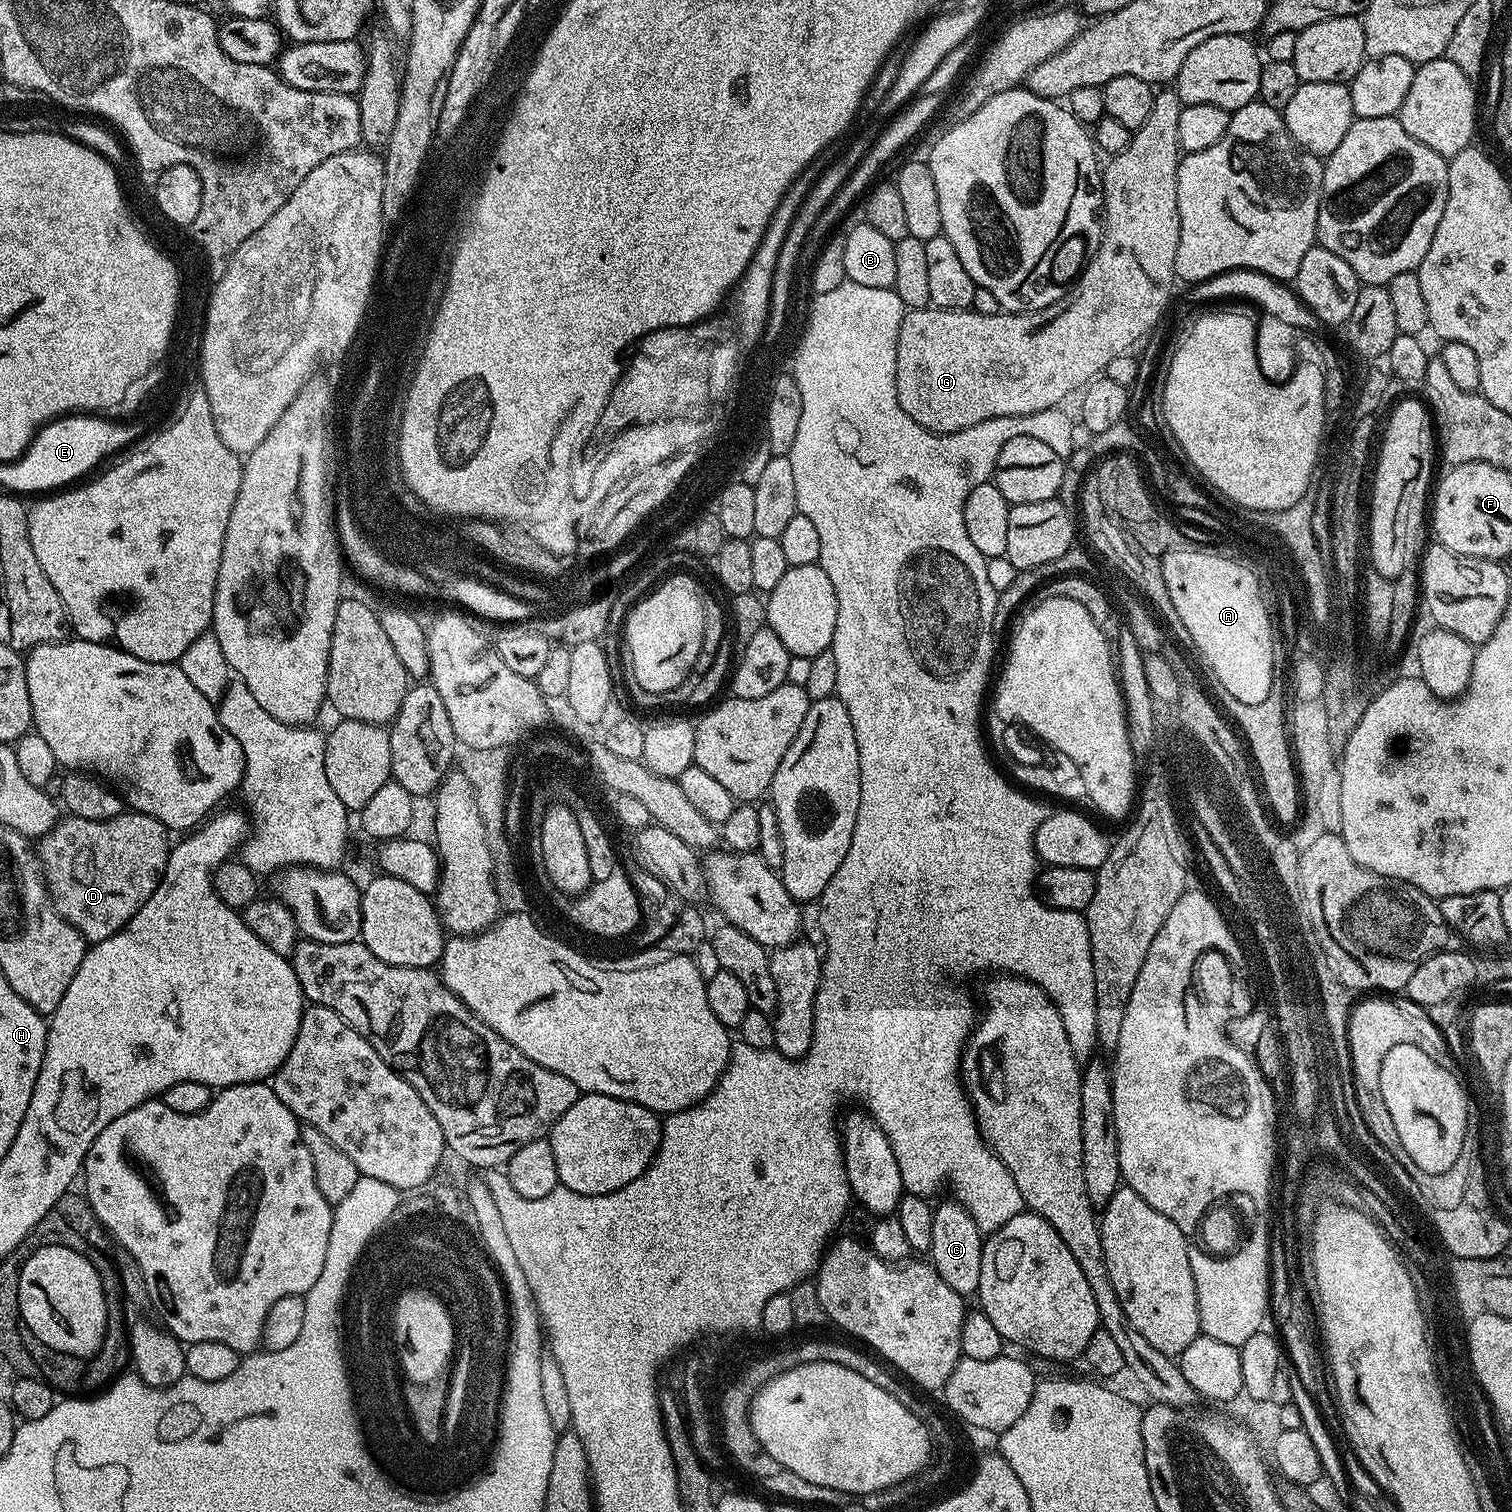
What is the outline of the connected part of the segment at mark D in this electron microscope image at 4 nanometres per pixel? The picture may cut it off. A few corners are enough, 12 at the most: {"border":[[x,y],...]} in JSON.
{"border":[[141,812],[68,814],[35,849],[89,945],[158,890],[170,833]]}

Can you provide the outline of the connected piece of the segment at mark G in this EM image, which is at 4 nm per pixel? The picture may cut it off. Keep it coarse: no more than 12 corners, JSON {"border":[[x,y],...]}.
{"border":[[1180,99],[1102,172],[1058,302],[905,311],[898,402],[961,432],[1063,405],[1177,283]]}

